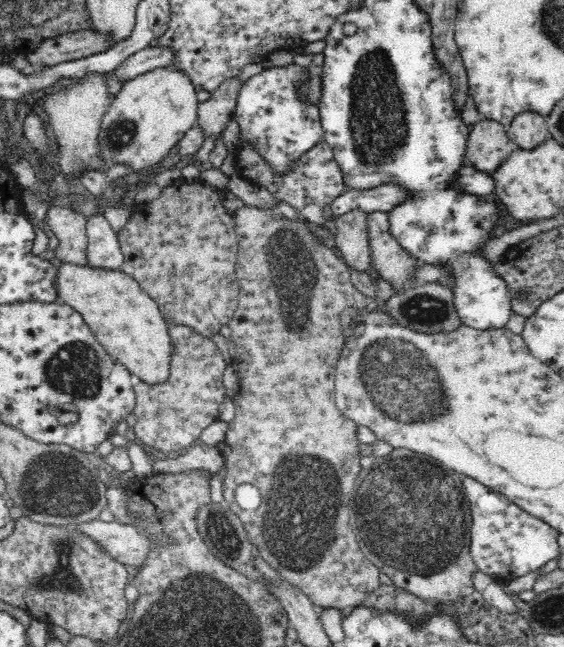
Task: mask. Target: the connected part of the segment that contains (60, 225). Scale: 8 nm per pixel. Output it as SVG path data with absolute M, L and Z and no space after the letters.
M53 204L48 208L44 219L59 240L58 246L53 250L55 256L63 263L89 266L85 231L87 218L68 207Z

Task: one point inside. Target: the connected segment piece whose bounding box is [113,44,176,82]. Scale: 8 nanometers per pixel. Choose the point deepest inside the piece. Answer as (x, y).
(153, 57)

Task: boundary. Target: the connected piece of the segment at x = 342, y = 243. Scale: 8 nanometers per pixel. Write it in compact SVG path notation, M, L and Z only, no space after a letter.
M352 210L337 217L336 251L344 264L360 274L373 267L373 254L367 229L367 214Z

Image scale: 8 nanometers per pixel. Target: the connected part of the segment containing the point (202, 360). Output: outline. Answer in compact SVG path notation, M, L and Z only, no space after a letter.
M167 319L166 322L168 322L170 338L172 339L171 376L162 385L135 383L134 413L137 421L134 432L145 446L173 454L181 449L189 448L194 443L198 443L203 430L218 419L219 407L225 399L223 375L227 365L211 338L198 334L189 326L171 325Z

